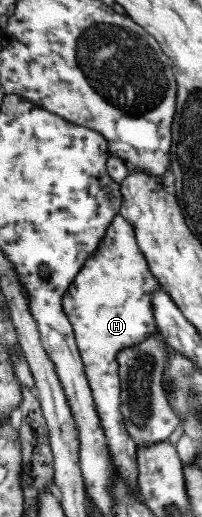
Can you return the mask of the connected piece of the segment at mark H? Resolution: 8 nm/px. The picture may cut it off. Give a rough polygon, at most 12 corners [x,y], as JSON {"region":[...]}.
{"region":[[117,214],[61,298],[117,476],[138,489],[115,354],[159,288]]}

